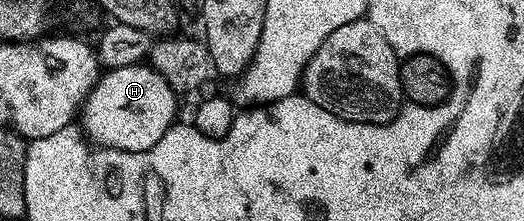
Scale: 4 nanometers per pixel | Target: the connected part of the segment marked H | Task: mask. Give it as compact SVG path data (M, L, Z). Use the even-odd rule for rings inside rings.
M151 64L118 67L107 70L97 81L84 101L78 121L83 136L93 146L141 153L152 149L154 143L158 143L158 139L162 139L162 135L172 128L177 120L176 100L176 90L166 83L162 75L158 75Z

